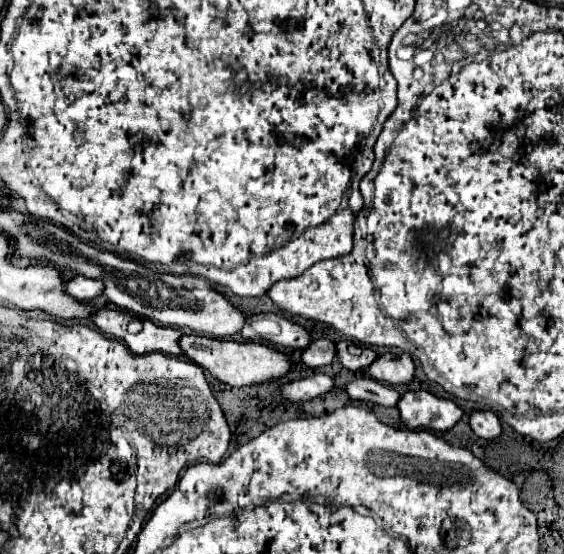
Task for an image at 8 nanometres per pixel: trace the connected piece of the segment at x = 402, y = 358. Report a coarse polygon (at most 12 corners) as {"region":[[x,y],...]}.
{"region":[[382,353],[368,373],[392,385],[410,383],[408,353]]}

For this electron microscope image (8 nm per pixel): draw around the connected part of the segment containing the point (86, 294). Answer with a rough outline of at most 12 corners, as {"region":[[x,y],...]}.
{"region":[[78,275],[66,281],[68,295],[84,301],[102,293],[102,283]]}

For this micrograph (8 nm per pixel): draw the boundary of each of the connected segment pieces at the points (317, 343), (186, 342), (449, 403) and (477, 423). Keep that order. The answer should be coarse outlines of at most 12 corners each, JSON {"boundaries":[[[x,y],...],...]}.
{"boundaries":[[[314,339],[302,349],[308,367],[322,367],[334,359],[334,343]],[[182,335],[180,349],[232,387],[282,377],[286,355],[262,343]],[[406,391],[398,409],[408,429],[446,431],[462,417],[452,399]],[[472,411],[472,431],[482,439],[500,435],[492,411]]]}

